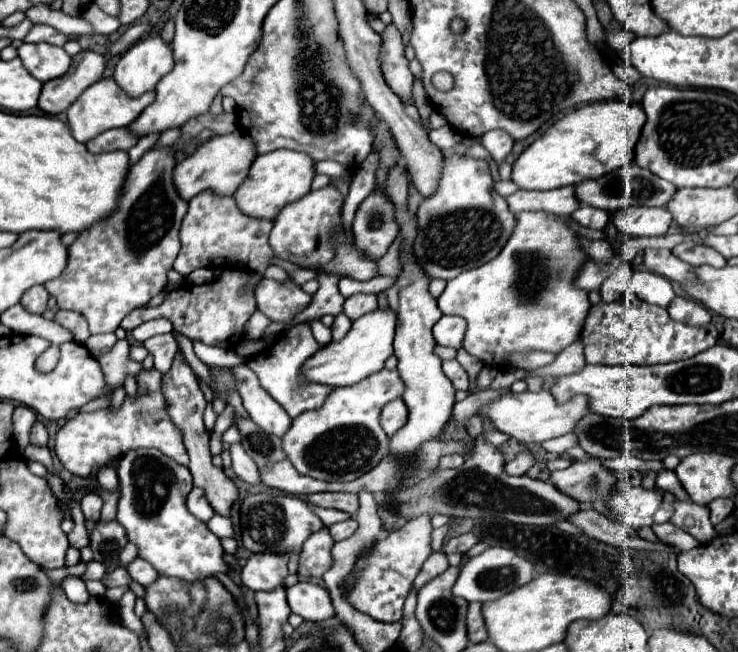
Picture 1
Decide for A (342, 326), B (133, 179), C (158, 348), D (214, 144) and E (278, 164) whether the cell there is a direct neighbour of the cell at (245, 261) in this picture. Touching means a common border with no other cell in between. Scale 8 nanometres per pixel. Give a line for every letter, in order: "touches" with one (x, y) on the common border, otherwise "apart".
A: apart
B: touches (178, 235)
C: apart
D: touches (212, 192)
E: touches (248, 215)

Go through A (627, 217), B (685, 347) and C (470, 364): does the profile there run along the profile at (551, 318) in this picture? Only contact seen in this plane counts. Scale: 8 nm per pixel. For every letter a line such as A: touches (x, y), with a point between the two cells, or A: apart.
A: apart
B: touches (584, 321)
C: touches (473, 355)

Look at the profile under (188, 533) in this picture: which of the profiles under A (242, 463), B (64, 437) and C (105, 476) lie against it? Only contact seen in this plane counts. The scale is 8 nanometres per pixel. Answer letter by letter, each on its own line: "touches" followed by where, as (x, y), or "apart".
A: apart
B: touches (157, 449)
C: touches (118, 477)

